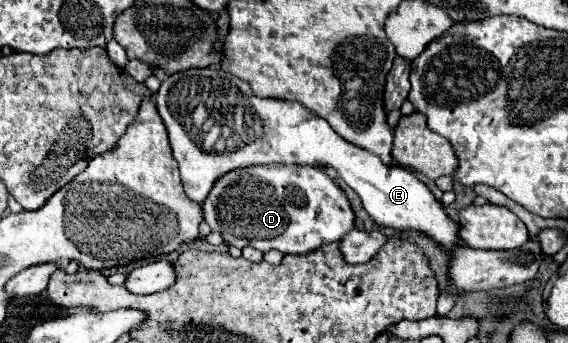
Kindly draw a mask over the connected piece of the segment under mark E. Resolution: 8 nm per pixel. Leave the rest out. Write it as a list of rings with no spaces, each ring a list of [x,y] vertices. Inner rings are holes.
[[[200,68],[170,74],[162,80],[156,106],[168,128],[172,154],[180,164],[186,196],[202,204],[222,172],[250,164],[308,164],[332,166],[340,178],[362,198],[376,224],[398,230],[420,230],[440,242],[448,256],[460,242],[458,224],[448,218],[444,206],[416,178],[398,166],[386,166],[378,156],[342,140],[318,114],[298,102],[258,98],[252,88],[220,68]]]

